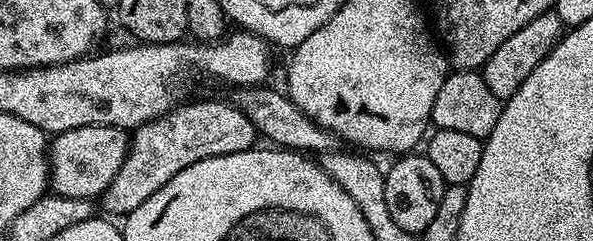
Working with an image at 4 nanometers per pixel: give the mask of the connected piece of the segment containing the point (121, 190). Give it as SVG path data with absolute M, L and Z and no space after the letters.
M233 102L226 103L186 103L145 123L129 136L126 148L126 160L120 165L120 173L112 181L112 185L100 197L100 207L107 216L125 217L131 215L137 207L144 205L152 193L164 189L176 173L188 169L188 165L196 165L196 161L204 161L212 157L224 157L232 153L244 153L255 146L254 139L259 133L244 113L235 107Z

